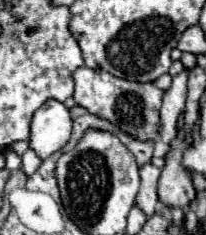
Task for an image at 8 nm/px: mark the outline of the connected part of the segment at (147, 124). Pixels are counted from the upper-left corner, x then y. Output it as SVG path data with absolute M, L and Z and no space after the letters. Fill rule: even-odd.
M79 67L73 73L73 79L75 79L73 99L89 113L109 119L111 123L119 125L123 131L137 139L155 139L159 135L159 107L163 91L157 89L153 83L133 83L117 79L107 71L89 67Z

